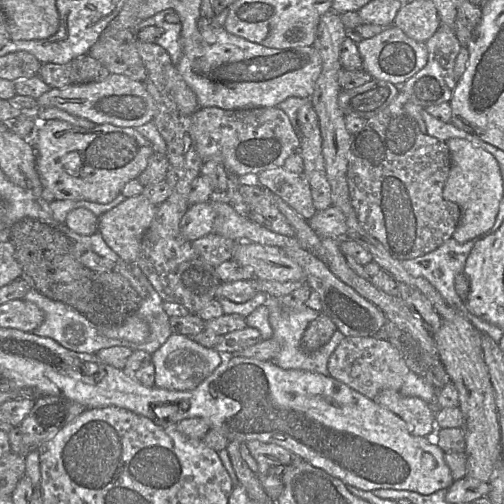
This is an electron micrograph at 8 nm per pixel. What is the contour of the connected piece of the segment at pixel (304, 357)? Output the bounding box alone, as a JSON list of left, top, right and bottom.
[265,296,342,374]

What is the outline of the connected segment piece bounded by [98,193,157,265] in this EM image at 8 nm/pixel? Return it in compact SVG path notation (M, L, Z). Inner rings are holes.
M142 193L126 198L98 218L98 232L121 260L136 265L142 238L156 210Z

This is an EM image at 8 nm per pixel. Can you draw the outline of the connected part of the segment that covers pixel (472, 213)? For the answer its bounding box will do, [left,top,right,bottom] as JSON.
[442,138,503,243]

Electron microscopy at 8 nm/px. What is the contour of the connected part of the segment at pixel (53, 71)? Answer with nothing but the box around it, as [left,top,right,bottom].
[39,55,111,88]

